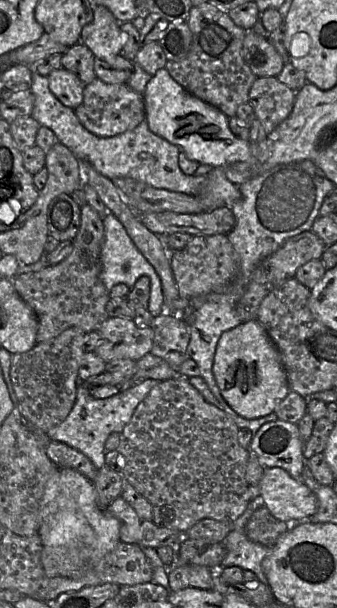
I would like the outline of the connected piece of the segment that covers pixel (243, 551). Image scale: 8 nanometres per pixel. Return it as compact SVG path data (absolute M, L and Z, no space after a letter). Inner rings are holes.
M261 498L251 501L244 513L233 522L232 530L222 541L226 549L226 555L221 563L221 568L238 566L243 570L250 570L258 576L262 583L268 584L262 562L271 548L252 542L245 533L249 518L261 505L263 505Z

